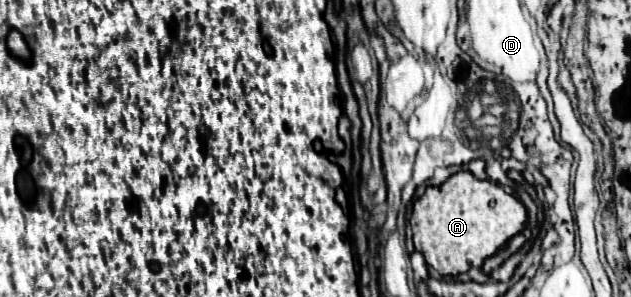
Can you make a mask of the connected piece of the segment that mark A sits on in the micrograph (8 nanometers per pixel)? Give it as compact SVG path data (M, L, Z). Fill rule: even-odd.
M467 170L453 174L441 186L429 186L425 194L415 200L413 216L409 220L415 250L421 252L425 262L443 276L457 276L471 268L481 268L483 260L519 234L525 222L527 210L519 200L491 180L477 180Z

